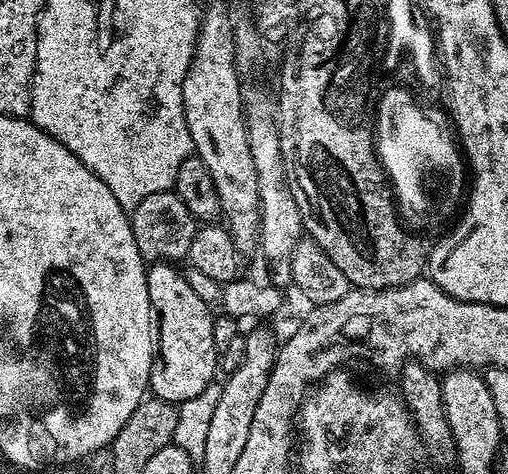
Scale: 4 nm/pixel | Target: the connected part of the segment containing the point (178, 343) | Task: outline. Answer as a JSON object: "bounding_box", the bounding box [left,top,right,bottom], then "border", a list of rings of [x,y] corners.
{"bounding_box":[147,263,219,405],"border":[[[152,263],[147,269],[147,288],[153,312],[153,331],[157,338],[153,343],[153,358],[149,373],[149,391],[156,399],[180,405],[190,398],[197,397],[207,386],[216,382],[219,352],[213,345],[213,311],[197,292],[185,281],[182,270],[169,263]]]}

